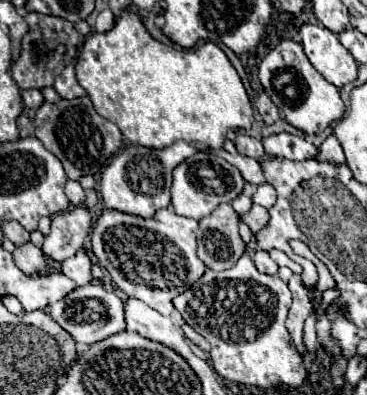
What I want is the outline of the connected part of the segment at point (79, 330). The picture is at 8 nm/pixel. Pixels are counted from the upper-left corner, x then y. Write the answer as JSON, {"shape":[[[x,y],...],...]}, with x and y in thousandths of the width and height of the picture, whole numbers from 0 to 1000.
{"shape":[[[240,716],[229,727],[202,732],[174,757],[142,767],[136,782],[131,782],[131,792],[213,868],[234,868],[234,873],[251,873],[262,863],[278,863],[278,858],[289,858],[300,848],[316,848],[316,843],[327,843],[327,838],[343,833],[338,762],[311,742],[311,732],[267,722],[267,716]]]}

